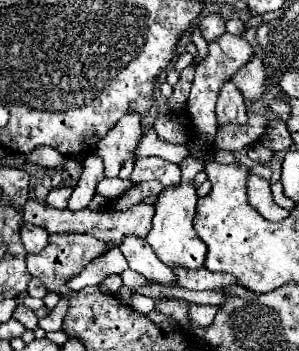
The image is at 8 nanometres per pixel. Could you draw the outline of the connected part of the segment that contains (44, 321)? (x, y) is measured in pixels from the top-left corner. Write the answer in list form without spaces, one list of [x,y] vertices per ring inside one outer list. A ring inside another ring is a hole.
[[[68,298],[66,300],[60,300],[58,306],[52,310],[50,316],[46,318],[40,318],[40,326],[46,330],[46,332],[52,332],[52,330],[60,330],[62,328],[62,318],[64,318],[64,312],[68,310]]]

